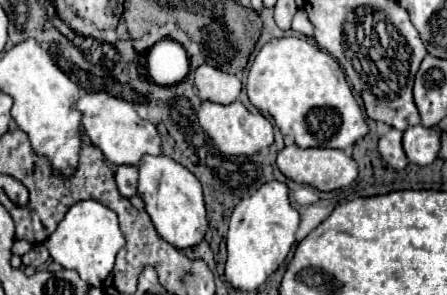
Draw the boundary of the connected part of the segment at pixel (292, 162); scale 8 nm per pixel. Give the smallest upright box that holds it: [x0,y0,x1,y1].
[277,144,357,192]

